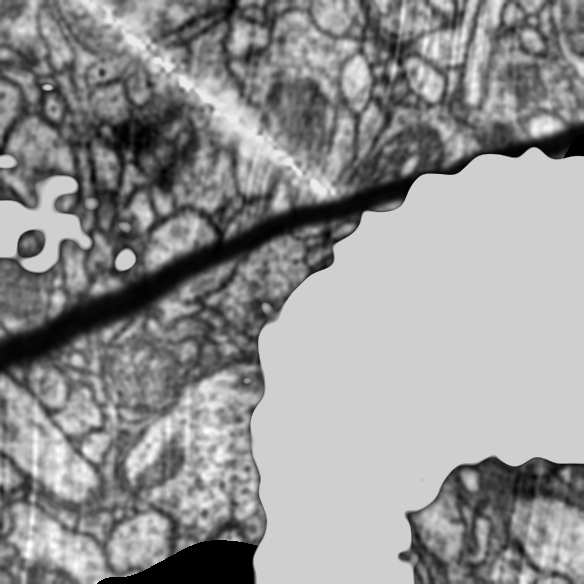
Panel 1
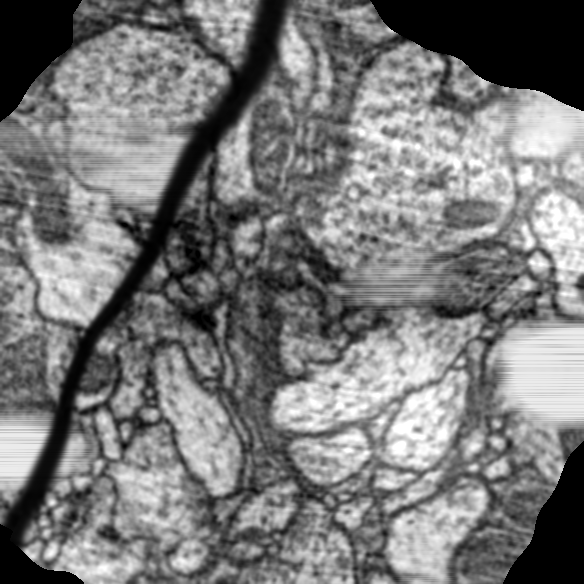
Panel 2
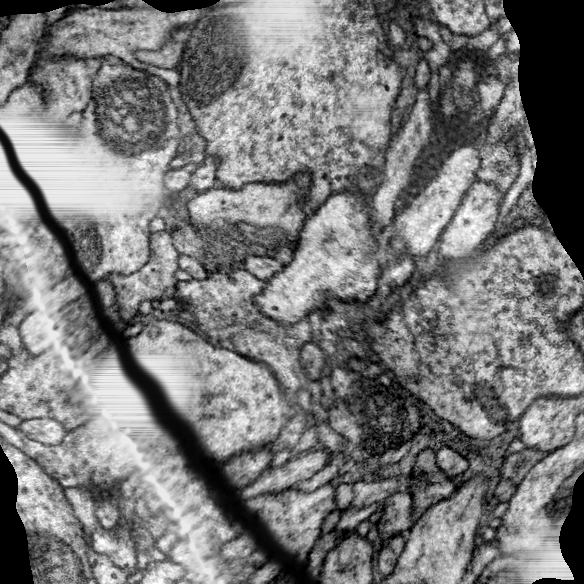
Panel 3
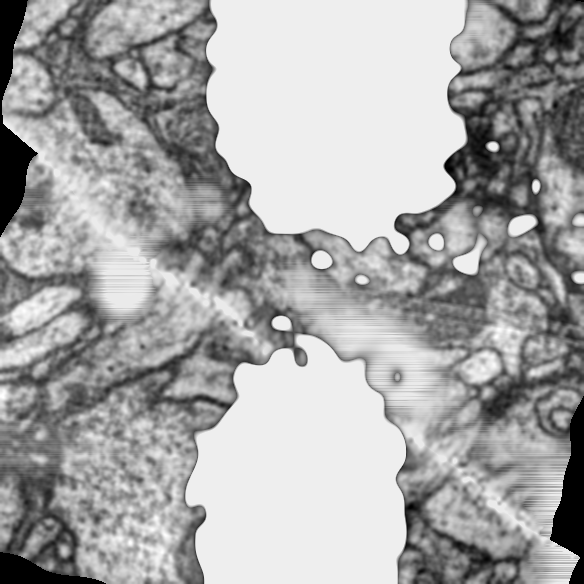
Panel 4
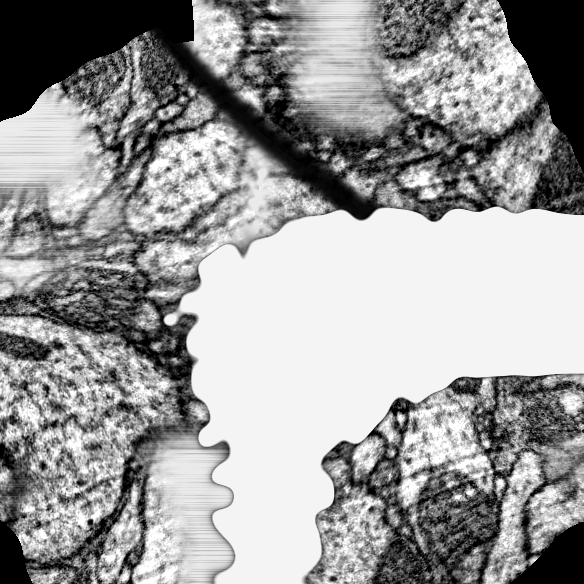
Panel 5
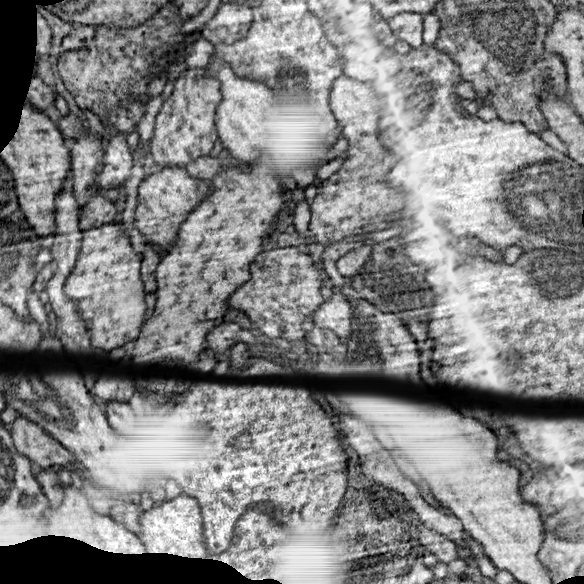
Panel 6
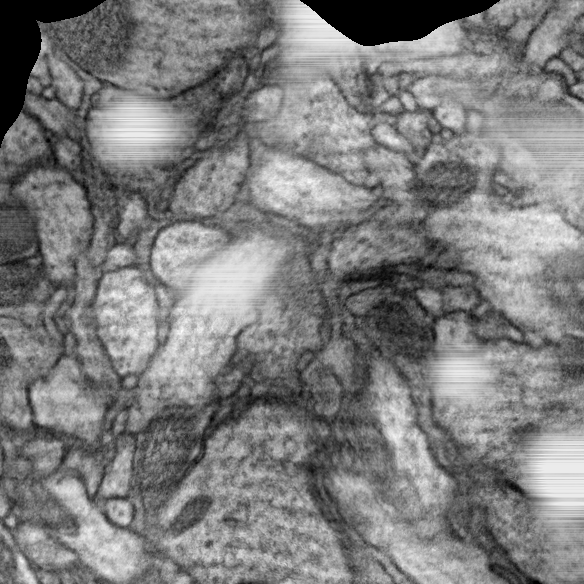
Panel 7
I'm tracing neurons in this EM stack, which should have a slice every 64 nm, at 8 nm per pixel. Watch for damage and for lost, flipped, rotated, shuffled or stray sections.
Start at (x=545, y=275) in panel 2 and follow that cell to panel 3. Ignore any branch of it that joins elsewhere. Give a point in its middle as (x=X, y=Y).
(x=454, y=464)

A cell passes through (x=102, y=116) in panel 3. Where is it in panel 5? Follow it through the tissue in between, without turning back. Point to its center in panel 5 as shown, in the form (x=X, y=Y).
(x=441, y=453)

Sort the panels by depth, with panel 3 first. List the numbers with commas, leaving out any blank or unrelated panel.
3, 4, 1, 5, 6, 7, 2

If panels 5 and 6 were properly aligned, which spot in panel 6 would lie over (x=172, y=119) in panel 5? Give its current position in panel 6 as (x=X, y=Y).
(x=54, y=272)

